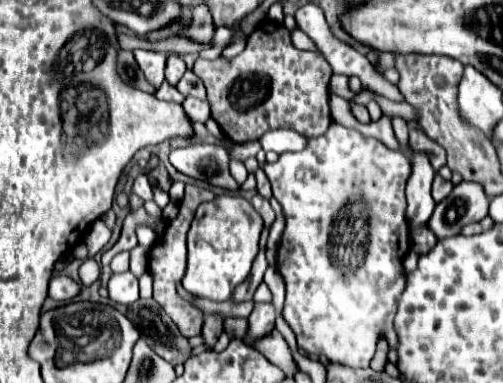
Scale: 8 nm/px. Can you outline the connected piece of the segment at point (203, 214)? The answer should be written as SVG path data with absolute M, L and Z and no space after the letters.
M222 195L210 203L202 203L188 231L188 269L182 279L184 289L210 301L230 301L236 285L244 283L250 275L262 227L262 217L242 197Z

